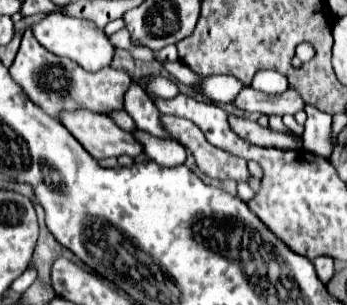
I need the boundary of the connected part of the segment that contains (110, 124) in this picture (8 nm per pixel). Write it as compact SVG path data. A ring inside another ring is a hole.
M66 111L60 121L96 161L120 155L138 157L144 151L142 143L132 133L120 129L110 117L94 115L92 111Z

